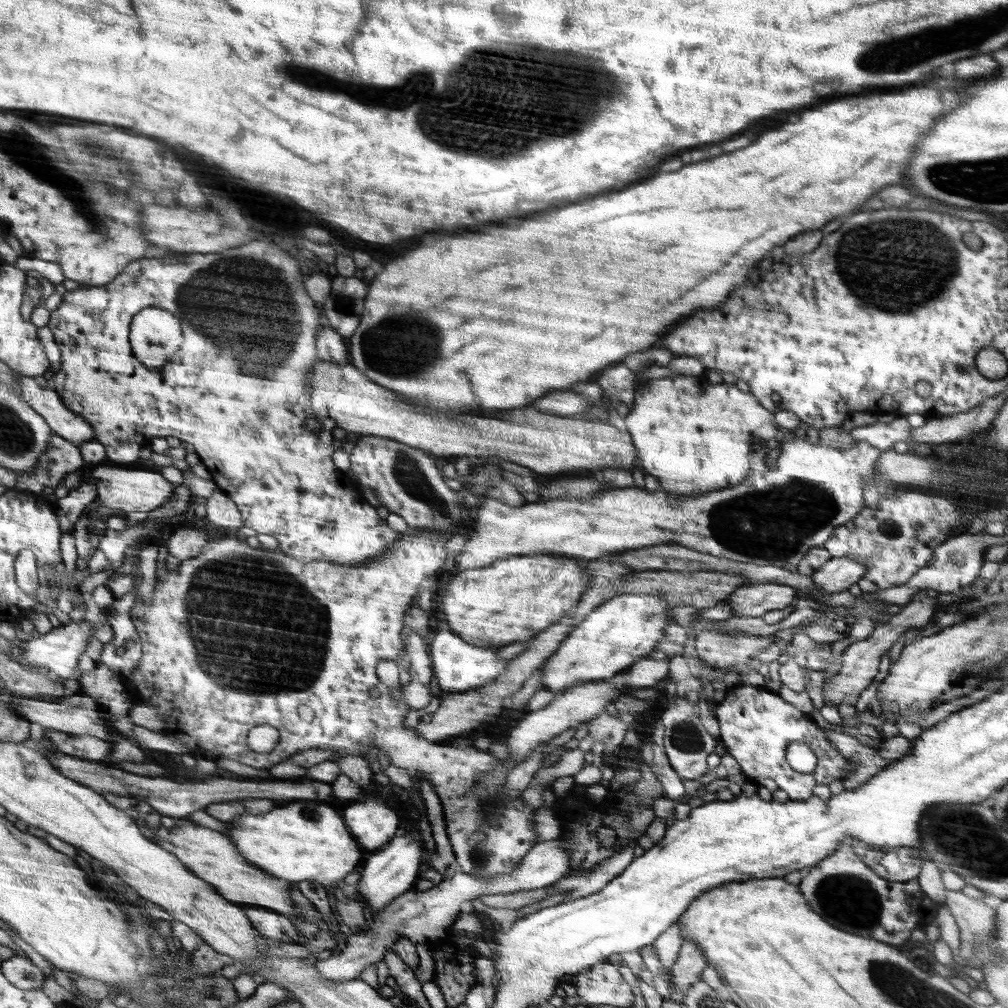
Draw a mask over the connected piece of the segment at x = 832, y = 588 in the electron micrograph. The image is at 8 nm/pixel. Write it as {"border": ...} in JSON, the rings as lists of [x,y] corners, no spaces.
{"border":[[[832,557],[824,567],[814,570],[810,576],[815,583],[815,593],[819,595],[848,591],[848,586],[863,578],[866,568],[859,560]]]}

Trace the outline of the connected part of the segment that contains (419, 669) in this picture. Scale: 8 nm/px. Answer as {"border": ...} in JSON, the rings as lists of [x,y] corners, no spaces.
{"border":[[[410,632],[407,635],[406,653],[411,663],[409,672],[411,680],[425,685],[434,677],[428,647],[429,643],[422,641],[419,634]]]}

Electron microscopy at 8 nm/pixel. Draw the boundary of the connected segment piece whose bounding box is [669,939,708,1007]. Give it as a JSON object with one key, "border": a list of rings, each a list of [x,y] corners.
{"border":[[[684,939],[678,958],[669,969],[672,973],[671,1002],[682,1007],[690,985],[701,980],[701,974],[706,967],[708,967],[708,961],[704,957],[704,951],[694,941]]]}

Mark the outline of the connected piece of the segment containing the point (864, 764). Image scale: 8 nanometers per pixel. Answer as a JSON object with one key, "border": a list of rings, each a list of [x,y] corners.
{"border":[[[824,728],[824,731],[828,733],[830,743],[838,749],[838,752],[844,755],[851,765],[856,764],[856,771],[852,775],[846,776],[842,781],[845,790],[854,790],[858,786],[866,784],[870,778],[882,772],[884,768],[888,768],[895,761],[892,759],[886,761],[878,753],[878,748],[863,744],[848,733],[841,733],[839,729]]]}

